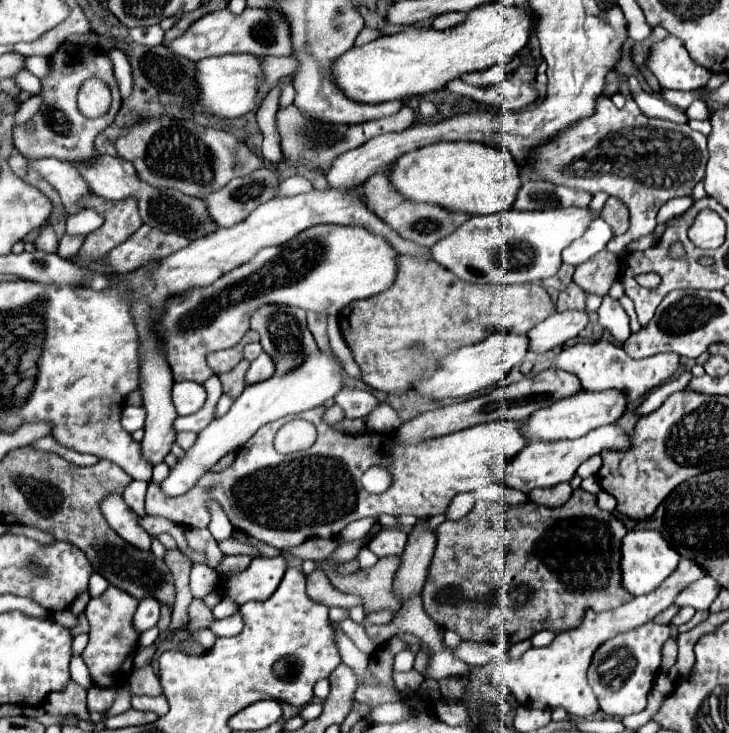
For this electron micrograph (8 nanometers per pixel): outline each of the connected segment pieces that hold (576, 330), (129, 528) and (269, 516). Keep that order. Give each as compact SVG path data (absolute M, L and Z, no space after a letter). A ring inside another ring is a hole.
M587 311L553 313L551 317L545 319L545 323L539 323L535 329L529 331L529 349L539 353L551 351L563 345L567 339L577 337L587 323L589 323Z
M109 495L101 503L101 511L109 521L109 525L117 531L117 535L121 535L121 539L125 539L127 543L133 543L133 547L141 547L143 551L151 549L149 533L139 527L139 523L135 521L135 515L131 513L123 497Z
M315 407L315 409L303 411L299 415L301 419L311 421L319 431L313 447L309 447L305 451L281 455L273 449L273 437L277 433L279 425L283 425L287 421L287 419L279 419L277 423L269 423L269 425L261 427L249 439L249 443L245 443L245 447L241 447L237 451L233 465L229 465L221 473L213 473L213 471L205 473L197 481L197 485L191 491L187 491L185 495L169 497L161 491L159 483L150 482L145 497L146 514L165 517L181 527L207 527L211 521L207 503L217 501L237 531L243 531L243 533L247 533L267 545L277 547L277 549L287 549L287 547L301 545L303 541L307 541L311 537L337 537L351 521L357 521L363 517L377 517L381 513L389 513L395 517L397 515L415 515L415 517L441 515L447 511L451 499L457 493L475 491L477 487L487 485L489 483L489 467L493 467L493 465L505 467L505 463L509 463L509 459L513 459L529 443L529 439L525 439L525 433L521 431L523 421L503 421L501 419L501 421L481 423L481 425L445 435L445 437L429 439L419 445L405 447L405 445L399 445L391 435L381 435L381 433L345 435L345 433L339 433L323 421L325 411L327 411L327 407ZM373 465L383 465L383 467L391 469L393 483L391 483L389 491L385 491L383 495L371 495L361 485L361 475Z

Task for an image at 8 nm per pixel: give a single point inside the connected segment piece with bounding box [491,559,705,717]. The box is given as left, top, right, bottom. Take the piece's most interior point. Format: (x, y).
(554, 676)

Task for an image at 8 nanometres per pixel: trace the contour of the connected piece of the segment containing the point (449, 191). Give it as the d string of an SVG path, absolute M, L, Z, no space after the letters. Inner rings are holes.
M441 141L431 147L409 151L397 159L389 179L393 187L409 201L435 203L451 211L465 211L473 215L511 209L521 187L519 167L513 163L509 149L465 141Z

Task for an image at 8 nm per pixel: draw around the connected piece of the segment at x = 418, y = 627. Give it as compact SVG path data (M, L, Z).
M413 595L409 603L403 603L403 607L397 611L391 623L387 625L367 625L367 633L371 635L373 641L385 643L397 633L411 633L419 637L429 651L445 651L449 649L443 641L443 629L437 625L423 609L423 599L421 595Z

